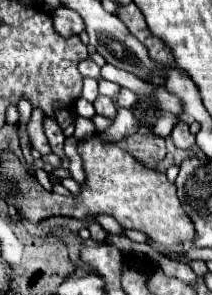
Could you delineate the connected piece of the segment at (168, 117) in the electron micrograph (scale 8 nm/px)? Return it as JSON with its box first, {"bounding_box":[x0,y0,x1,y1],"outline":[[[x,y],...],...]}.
{"bounding_box":[151,111,177,137],"outline":[[[163,111],[163,113],[159,113],[159,117],[155,119],[155,125],[153,125],[151,133],[155,133],[157,137],[167,137],[167,135],[171,133],[171,129],[173,129],[175,121],[177,121],[177,117],[175,117],[173,113]]]}

